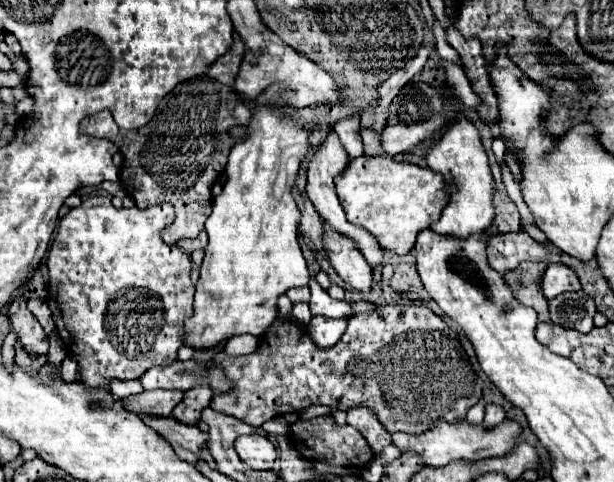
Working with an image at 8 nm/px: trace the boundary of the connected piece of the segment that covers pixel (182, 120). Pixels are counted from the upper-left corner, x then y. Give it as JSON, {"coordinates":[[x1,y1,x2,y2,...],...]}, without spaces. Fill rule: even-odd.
{"coordinates":[[197,76,197,78,177,84,175,90,171,90,159,102,155,116,143,128,123,130,115,124,111,110,101,110,95,116,81,120,79,132,97,136,97,138,107,138,115,146,119,146,119,150,123,154,119,182,121,182,123,190,127,190,127,194,135,200,137,208,151,208,153,204,163,204,163,202,167,202,175,208,175,220,171,226,167,226,163,230,163,242,177,244,177,240,195,238,203,230,203,224,205,224,207,216,211,214,211,200,213,200,211,188,213,188,215,180,219,178,219,174,223,172,227,154,229,154,229,146,233,144,233,140,229,140,229,134,227,134,229,126,241,126,245,122,249,122,249,108,237,96,237,92,233,92,233,88,221,84,215,78]]}

